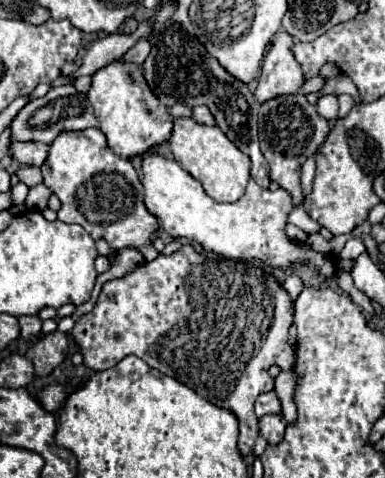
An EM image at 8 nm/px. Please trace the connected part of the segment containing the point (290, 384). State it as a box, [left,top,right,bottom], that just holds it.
[274,371,298,423]

